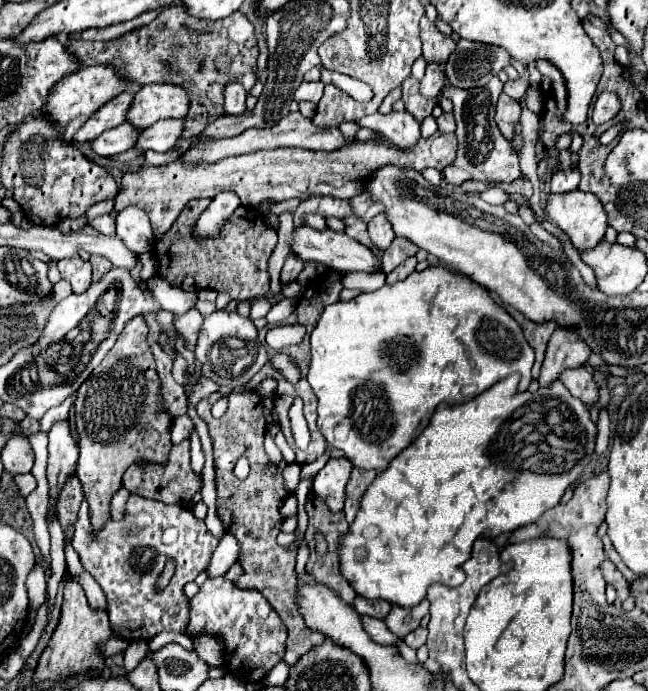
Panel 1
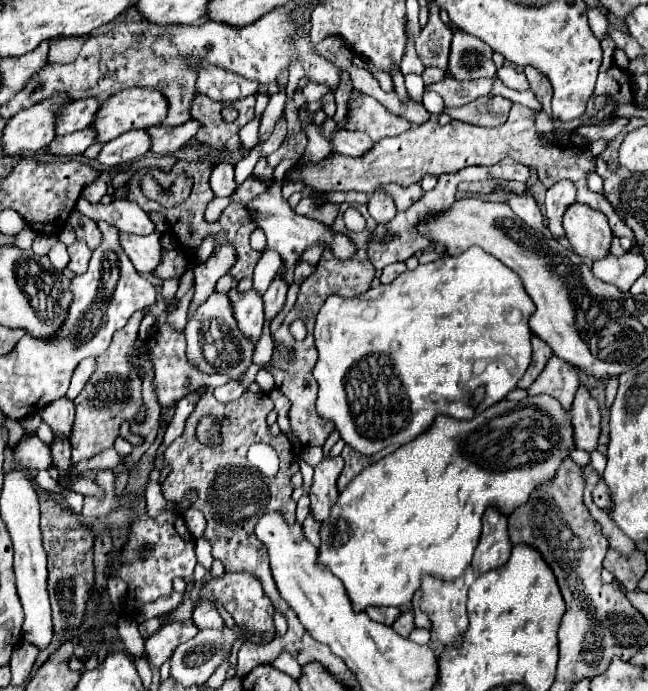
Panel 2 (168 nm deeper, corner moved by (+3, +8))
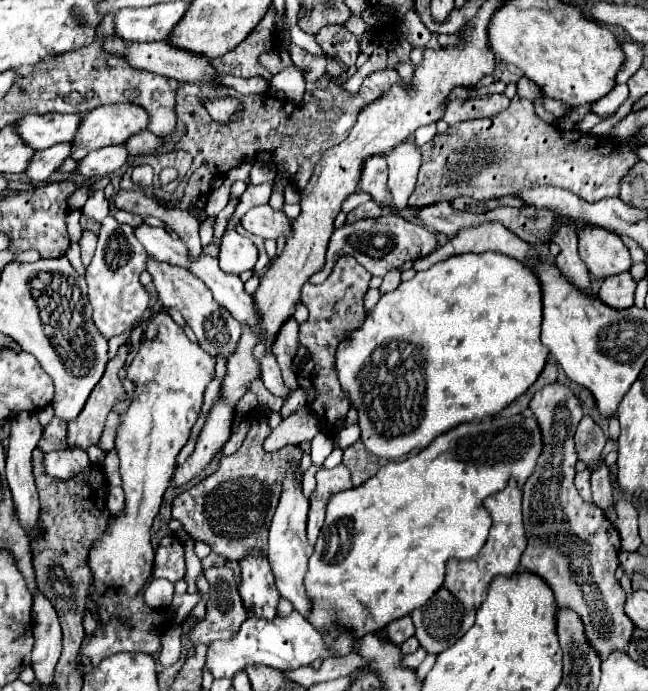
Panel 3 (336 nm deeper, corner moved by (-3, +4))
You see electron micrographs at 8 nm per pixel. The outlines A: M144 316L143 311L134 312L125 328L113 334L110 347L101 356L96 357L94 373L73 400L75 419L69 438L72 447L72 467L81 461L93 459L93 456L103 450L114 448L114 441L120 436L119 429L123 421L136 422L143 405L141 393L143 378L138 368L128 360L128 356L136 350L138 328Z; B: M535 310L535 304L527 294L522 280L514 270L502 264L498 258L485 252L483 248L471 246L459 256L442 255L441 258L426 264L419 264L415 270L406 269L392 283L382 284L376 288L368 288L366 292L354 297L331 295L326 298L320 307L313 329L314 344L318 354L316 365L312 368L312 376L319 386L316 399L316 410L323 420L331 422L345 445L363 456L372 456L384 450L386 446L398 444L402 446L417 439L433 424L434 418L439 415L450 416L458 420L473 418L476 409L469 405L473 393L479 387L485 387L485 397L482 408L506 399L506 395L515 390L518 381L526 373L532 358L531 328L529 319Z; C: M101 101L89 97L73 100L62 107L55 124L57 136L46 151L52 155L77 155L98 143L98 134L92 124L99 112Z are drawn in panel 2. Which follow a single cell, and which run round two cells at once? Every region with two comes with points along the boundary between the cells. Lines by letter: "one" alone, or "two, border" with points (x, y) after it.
A: one
B: one
C: two, border (91, 127), (88, 126), (71, 133), (57, 135)

